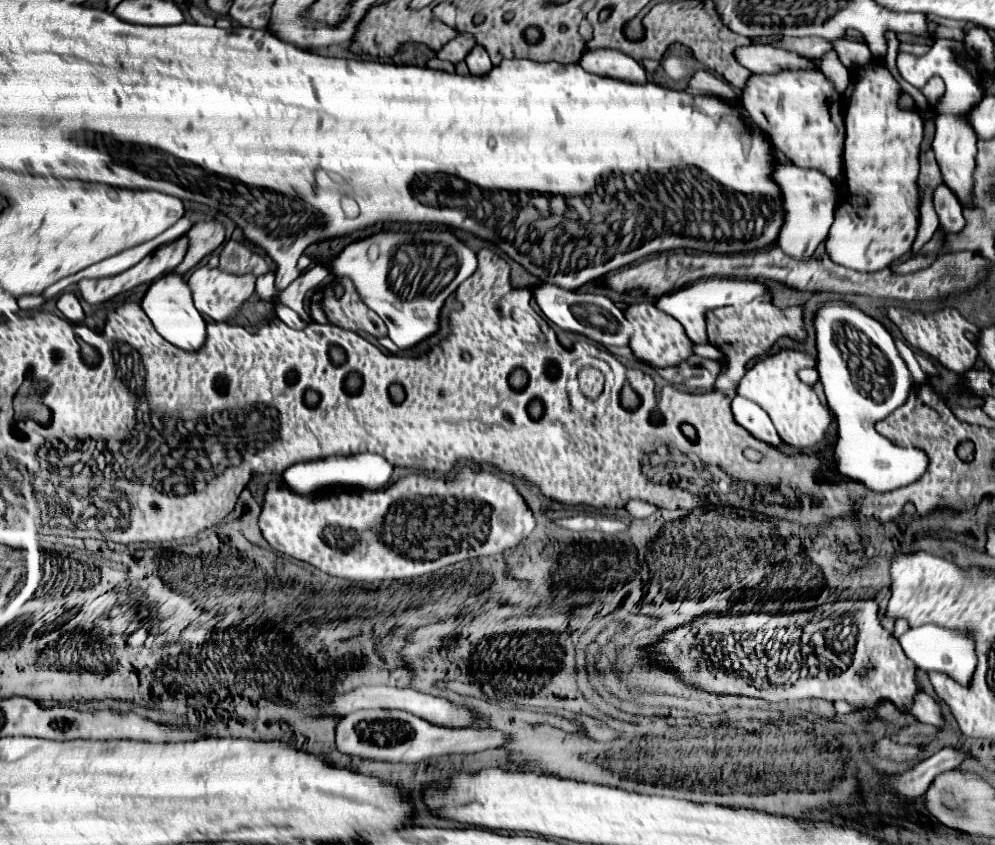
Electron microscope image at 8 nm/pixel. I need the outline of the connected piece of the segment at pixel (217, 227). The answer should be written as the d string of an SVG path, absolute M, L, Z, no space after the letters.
M198 222L192 226L188 236L188 252L184 260L174 268L174 274L186 274L190 268L194 268L204 256L214 252L222 240L224 240L224 226L218 222Z

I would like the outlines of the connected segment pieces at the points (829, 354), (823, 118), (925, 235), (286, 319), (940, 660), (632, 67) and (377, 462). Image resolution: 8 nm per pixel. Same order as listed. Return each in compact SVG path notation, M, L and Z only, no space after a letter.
M844 300L824 302L814 314L814 330L816 330L816 350L818 350L816 368L820 374L820 382L824 384L828 408L836 416L836 424L838 424L838 434L836 434L838 470L844 476L850 476L878 492L888 492L918 480L928 466L926 454L916 448L898 448L874 430L874 424L878 420L884 420L888 414L892 414L898 406L906 402L908 392L914 384L904 360L896 352L890 332L866 312L848 312L848 302Z
M820 68L752 74L742 90L742 106L750 118L770 134L776 150L792 164L820 170L832 182L838 182L844 168L844 96L836 92L832 80Z
M926 186L924 196L922 196L922 206L920 206L920 230L918 230L914 248L912 248L914 254L918 254L922 250L922 246L934 236L934 232L938 228L938 218L932 208L932 194L934 194L934 190L930 186Z
M272 298L272 304L274 304L274 312L276 312L276 316L278 316L284 324L288 324L290 328L302 330L302 328L306 326L306 322L304 322L292 308L288 308L286 304L282 304L278 298Z
M926 624L920 628L910 628L906 634L900 638L900 646L904 654L922 670L938 670L946 672L960 684L968 684L972 678L972 672L976 668L976 654L974 654L974 642L970 634L958 632L958 630L948 630L940 628L934 624Z
M596 48L582 56L580 60L582 68L600 74L600 76L612 76L618 80L628 82L646 82L646 70L640 62L636 62L632 56L624 54L622 50L612 48Z
M371 453L356 454L350 458L324 458L316 462L304 462L304 464L294 464L290 466L282 478L288 484L290 490L296 490L296 494L312 494L316 490L331 486L351 486L363 490L377 490L386 488L391 483L393 473L392 465L379 455Z

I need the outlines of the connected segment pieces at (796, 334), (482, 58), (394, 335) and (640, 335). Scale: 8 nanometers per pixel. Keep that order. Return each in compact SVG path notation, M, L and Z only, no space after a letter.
M764 296L764 298L754 300L750 304L744 304L744 306L726 306L726 308L710 312L708 314L710 344L714 344L718 350L724 352L724 370L716 382L716 390L734 398L736 396L734 388L740 382L740 378L744 376L748 360L768 352L780 336L790 336L796 340L806 338L806 330L802 324L802 308L778 310L772 304L772 298Z
M476 44L476 46L468 52L466 62L468 62L470 74L476 74L476 76L482 76L482 74L486 74L486 70L492 70L490 56L488 56L486 48L480 46L480 44Z
M448 230L416 234L380 232L348 244L330 264L336 276L348 276L360 298L388 326L388 336L398 348L412 348L438 330L438 312L444 300L478 268L476 254Z
M636 300L636 302L630 302L622 312L634 330L632 342L628 346L640 362L644 362L652 368L672 368L672 366L678 366L680 362L688 360L694 354L694 344L684 334L684 326L680 326L680 322L676 322L676 318L668 318L668 314L664 314L662 310L656 310L654 302Z

